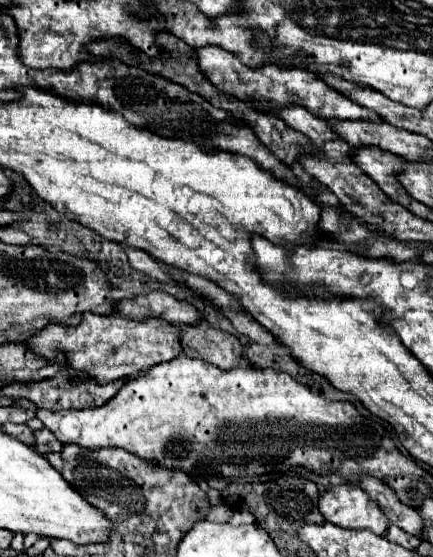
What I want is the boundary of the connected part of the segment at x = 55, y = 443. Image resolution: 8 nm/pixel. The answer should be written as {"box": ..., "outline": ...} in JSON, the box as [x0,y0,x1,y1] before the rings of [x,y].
{"box":[34,429,62,453],"outline":[[[40,429],[34,433],[36,437],[36,451],[38,453],[48,453],[48,451],[62,451],[62,443],[52,435],[52,431],[48,429]]]}

